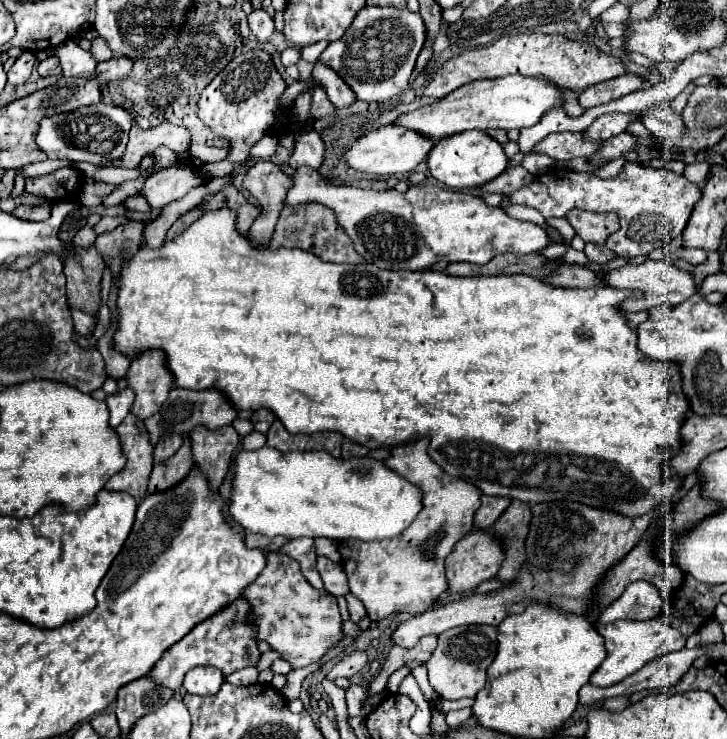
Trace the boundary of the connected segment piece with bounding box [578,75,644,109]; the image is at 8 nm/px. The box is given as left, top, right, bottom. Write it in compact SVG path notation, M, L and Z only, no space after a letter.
M622 75L622 77L616 77L612 81L602 81L598 85L584 89L578 95L578 103L582 109L590 109L596 105L610 103L612 99L624 97L632 91L638 91L638 89L642 89L642 85L644 85L644 79L640 79L636 75Z

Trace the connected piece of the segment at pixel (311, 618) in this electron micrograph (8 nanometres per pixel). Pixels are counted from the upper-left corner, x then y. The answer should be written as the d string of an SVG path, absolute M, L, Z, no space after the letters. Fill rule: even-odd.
M266 553L264 571L244 589L244 595L250 601L256 617L258 639L268 641L272 649L282 653L282 659L294 669L318 661L344 637L336 597L308 585L300 573L300 565L290 557L284 557L284 553Z

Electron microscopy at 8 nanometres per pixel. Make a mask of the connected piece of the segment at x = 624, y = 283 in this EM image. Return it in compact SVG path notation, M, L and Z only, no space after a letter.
M646 259L646 261L640 263L640 265L624 265L624 267L612 269L612 271L608 271L608 273L598 273L598 275L602 277L604 285L618 287L618 289L630 289L630 291L642 291L642 297L630 297L628 301L624 301L624 303L620 305L620 309L622 309L624 313L644 311L644 309L650 309L650 307L656 307L656 305L662 305L662 303L678 305L680 301L684 301L684 299L688 299L690 295L698 293L692 275L690 275L688 271L682 271L682 269L674 267L672 263L666 263L666 261Z

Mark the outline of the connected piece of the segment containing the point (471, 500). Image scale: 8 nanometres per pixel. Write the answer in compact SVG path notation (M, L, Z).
M422 437L418 441L410 441L410 443L402 443L396 445L390 451L390 457L384 461L384 465L388 469L392 469L394 473L398 473L400 477L404 477L408 483L416 485L422 493L422 511L418 513L418 517L412 521L412 525L400 533L398 537L392 539L382 539L382 541L358 541L358 539L344 539L338 541L338 551L342 555L342 563L344 563L344 571L348 575L348 587L350 593L354 597L358 597L370 619L384 619L392 613L424 613L428 611L438 595L442 591L448 589L448 581L446 581L446 571L444 571L444 561L448 557L448 553L452 551L452 547L460 541L460 537L464 537L466 533L470 533L472 529L472 521L474 521L474 513L480 507L480 491L460 479L454 479L450 475L446 475L428 455L428 437Z

